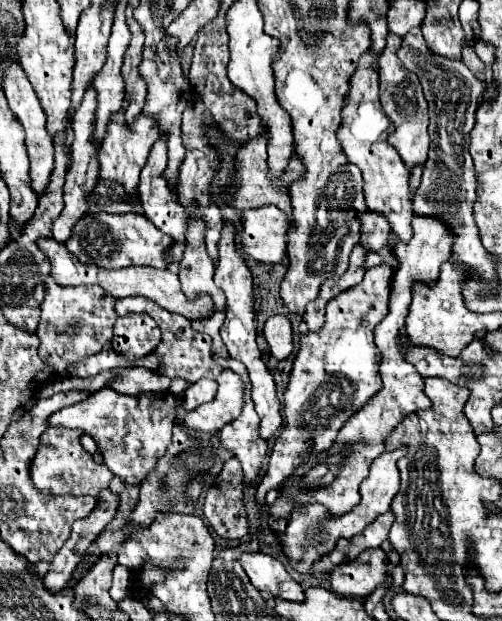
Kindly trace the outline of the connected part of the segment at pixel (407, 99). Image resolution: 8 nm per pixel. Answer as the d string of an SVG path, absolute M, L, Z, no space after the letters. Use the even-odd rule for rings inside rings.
M387 34L387 46L379 58L379 78L381 78L381 104L389 118L395 122L395 132L389 136L389 144L395 146L399 156L403 158L407 168L413 168L417 164L423 164L427 160L429 152L429 114L427 114L427 102L423 98L423 90L419 84L419 78L405 70L401 60L397 58L397 50L401 46L401 36Z

